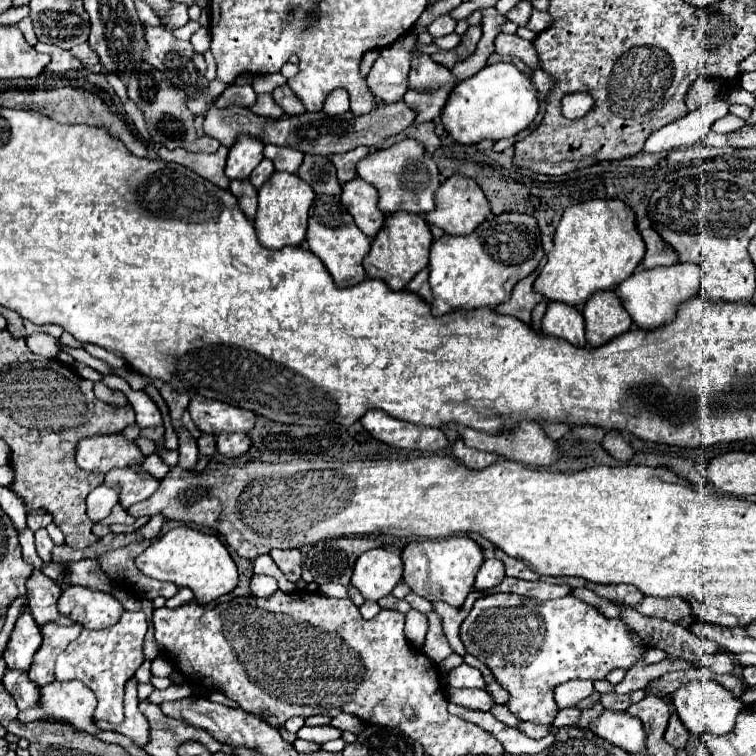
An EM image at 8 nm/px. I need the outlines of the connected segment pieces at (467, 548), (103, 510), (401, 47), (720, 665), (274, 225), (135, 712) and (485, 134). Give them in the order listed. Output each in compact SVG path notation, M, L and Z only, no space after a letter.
M447 537L447 539L433 539L433 541L411 541L403 553L403 581L411 587L413 593L429 599L429 601L445 601L449 605L463 605L467 595L473 591L475 575L483 563L481 547L465 537Z
M99 485L87 497L87 515L91 517L93 523L99 523L111 513L111 509L117 503L119 503L119 487Z
M405 35L387 49L381 49L379 59L367 75L367 85L375 97L385 103L397 103L403 99L413 53L417 51L417 39L413 35Z
M721 655L719 661L715 661L715 665L705 665L709 671L713 673L731 673L733 671L733 657L731 655Z
M273 173L269 181L259 189L259 207L255 217L255 231L257 239L267 249L281 249L281 247L299 247L305 241L307 233L307 217L309 207L315 199L313 189L301 181L293 173Z
M135 677L127 683L125 689L125 721L123 725L107 725L107 723L99 723L99 729L109 729L115 731L119 735L129 737L135 745L145 745L149 741L149 725L147 719L143 717L143 713L139 711L139 701L137 701L137 681Z
M495 63L483 67L473 77L461 81L443 107L441 121L447 133L463 145L473 145L483 139L499 141L527 129L539 113L537 87L513 63Z

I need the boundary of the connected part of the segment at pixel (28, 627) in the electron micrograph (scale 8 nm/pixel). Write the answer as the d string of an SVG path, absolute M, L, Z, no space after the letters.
M25 609L23 617L15 623L15 629L11 633L11 639L7 643L7 649L3 653L7 669L19 669L19 671L29 671L35 653L41 647L41 631L37 629L29 609Z

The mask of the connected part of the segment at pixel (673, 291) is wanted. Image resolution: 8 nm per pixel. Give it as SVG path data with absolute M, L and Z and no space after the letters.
M677 263L663 269L639 269L633 277L625 279L617 287L617 297L621 299L625 311L637 323L639 329L659 329L675 319L675 311L681 303L695 297L701 289L701 269L691 263Z

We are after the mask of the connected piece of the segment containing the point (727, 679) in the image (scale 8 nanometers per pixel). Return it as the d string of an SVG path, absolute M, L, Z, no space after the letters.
M713 675L713 679L719 681L727 691L735 693L735 697L741 697L741 693L743 693L743 683L741 683L741 679L737 679L735 675Z

